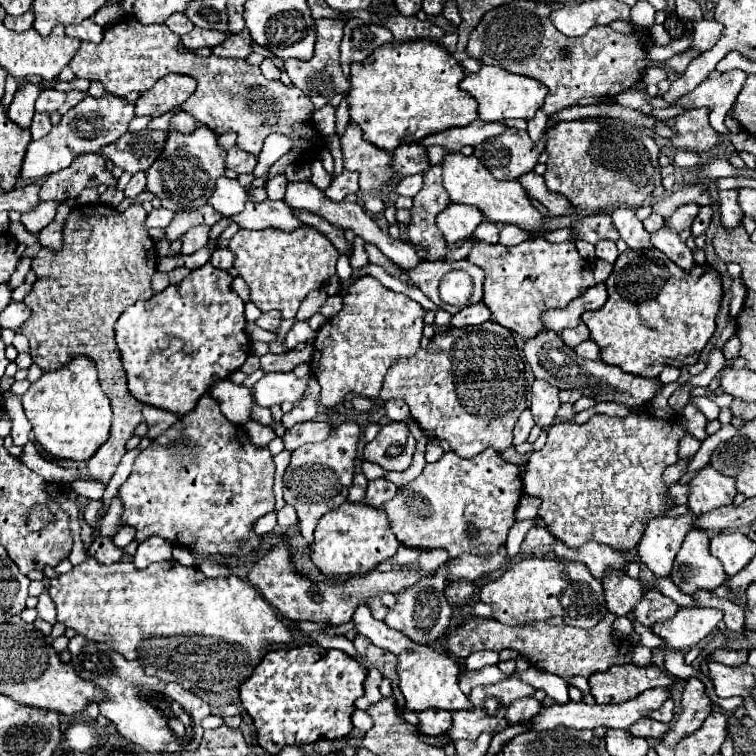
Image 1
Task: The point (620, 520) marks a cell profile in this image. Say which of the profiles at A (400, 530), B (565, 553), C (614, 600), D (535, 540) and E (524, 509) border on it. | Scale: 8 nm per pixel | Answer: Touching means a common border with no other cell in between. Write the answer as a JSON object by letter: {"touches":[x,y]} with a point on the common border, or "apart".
{"A":{"touches":[522,482]},"B":{"touches":[588,542]},"C":"apart","D":{"touches":[548,530]},"E":{"touches":[539,503]}}

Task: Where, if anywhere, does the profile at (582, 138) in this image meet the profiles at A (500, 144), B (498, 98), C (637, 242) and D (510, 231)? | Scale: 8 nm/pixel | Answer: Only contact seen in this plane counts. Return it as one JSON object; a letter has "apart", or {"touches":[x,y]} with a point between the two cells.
{"A":{"touches":[546,142]},"B":"apart","C":{"touches":[622,206]},"D":"apart"}

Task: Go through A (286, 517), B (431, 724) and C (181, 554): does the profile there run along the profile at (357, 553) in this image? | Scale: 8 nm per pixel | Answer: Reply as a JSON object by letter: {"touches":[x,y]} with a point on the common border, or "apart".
{"A":"apart","B":"apart","C":"apart"}

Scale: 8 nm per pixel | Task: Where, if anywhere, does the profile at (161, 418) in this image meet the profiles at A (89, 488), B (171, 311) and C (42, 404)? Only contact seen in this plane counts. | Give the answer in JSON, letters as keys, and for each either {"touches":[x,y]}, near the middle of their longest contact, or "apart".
{"A":"apart","B":{"touches":[162,408]},"C":"apart"}

